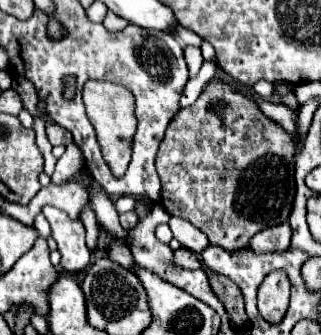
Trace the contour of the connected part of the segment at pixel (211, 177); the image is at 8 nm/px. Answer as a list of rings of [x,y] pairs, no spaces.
[[[209,80],[191,108],[183,108],[169,122],[157,152],[161,178],[161,204],[171,216],[179,216],[203,230],[213,246],[229,252],[247,246],[253,234],[289,220],[295,200],[295,158],[297,146],[281,124],[261,112],[255,100],[235,90],[225,80]]]

